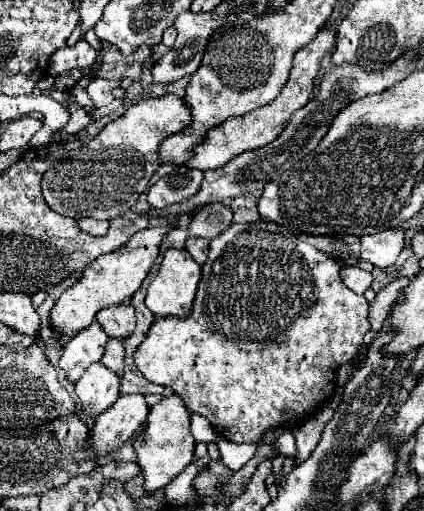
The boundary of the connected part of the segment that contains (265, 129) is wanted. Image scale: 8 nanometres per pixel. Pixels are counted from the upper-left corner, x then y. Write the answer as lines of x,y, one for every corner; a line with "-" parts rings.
323,27
317,33
317,37
307,47
303,47
303,49
299,49
295,53
289,79
287,79
285,87
281,89
281,93
269,105
265,105
261,109
255,109
253,113
241,115
241,117
229,117
225,123
209,129
209,133
205,135
205,139
193,149
193,157
189,161
185,161
185,167
199,169
203,173
209,171
209,169
221,169
221,165
229,163
239,153
245,153
245,151
251,151
251,149
259,149
259,147
271,143
273,139
277,139
279,133
289,123
291,113
297,111
297,109
301,109
309,101
309,95
313,91
313,81
315,81
317,69
321,65
321,59
333,47
335,47
335,31
329,31
327,27

